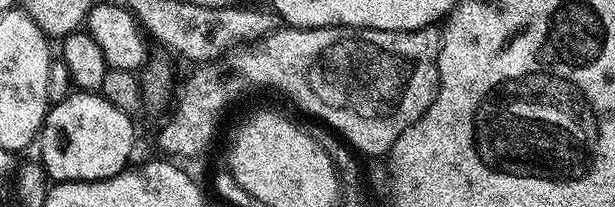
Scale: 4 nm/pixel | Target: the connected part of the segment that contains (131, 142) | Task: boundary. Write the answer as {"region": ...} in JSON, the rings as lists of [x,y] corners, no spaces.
{"region":[[[73,92],[64,98],[61,102],[55,103],[49,109],[47,116],[44,118],[44,126],[40,130],[40,137],[38,139],[38,147],[40,146],[40,158],[42,169],[53,183],[58,182],[97,182],[98,180],[106,180],[113,178],[114,175],[120,174],[129,165],[128,157],[132,154],[132,149],[136,146],[136,130],[132,127],[134,122],[133,115],[122,112],[118,108],[114,108],[114,104],[110,104],[110,100],[106,100],[104,95],[99,92]]]}

